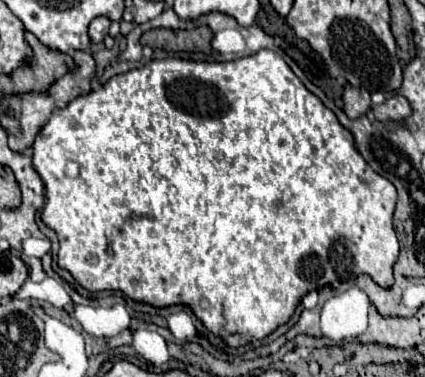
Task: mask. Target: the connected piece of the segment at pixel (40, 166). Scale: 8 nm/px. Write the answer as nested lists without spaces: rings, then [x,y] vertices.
[[[261,49],[249,57],[241,57],[241,59],[235,59],[235,61],[225,61],[225,63],[217,63],[217,61],[189,61],[189,59],[181,59],[181,57],[169,57],[169,59],[161,59],[161,61],[151,61],[143,67],[137,67],[137,69],[131,69],[127,73],[119,73],[115,77],[111,77],[99,91],[91,91],[87,95],[81,95],[73,101],[67,103],[67,107],[63,109],[55,109],[51,119],[41,127],[41,131],[37,133],[35,137],[35,143],[33,143],[33,167],[35,171],[39,173],[39,177],[43,179],[45,183],[45,197],[47,197],[47,203],[45,203],[45,209],[43,209],[43,223],[47,227],[51,227],[57,237],[59,237],[59,267],[61,269],[67,269],[73,279],[85,287],[87,291],[123,291],[125,295],[129,295],[131,299],[135,301],[143,301],[143,303],[149,303],[153,307],[169,307],[169,305],[189,305],[195,315],[203,321],[203,325],[213,331],[215,335],[223,337],[231,347],[241,347],[241,345],[247,345],[255,339],[263,339],[267,337],[273,329],[277,329],[279,325],[287,323],[289,317],[293,315],[297,303],[301,301],[301,297],[311,291],[311,289],[321,289],[321,287],[327,287],[331,281],[339,279],[339,281],[349,281],[351,277],[357,277],[359,273],[369,273],[373,277],[375,283],[379,283],[381,287],[389,287],[393,283],[393,263],[399,255],[399,241],[395,237],[395,231],[393,231],[393,209],[395,209],[395,201],[397,201],[397,193],[395,193],[395,187],[391,185],[391,181],[387,181],[385,177],[381,177],[379,173],[375,173],[371,169],[371,165],[367,165],[367,161],[361,157],[361,153],[355,149],[355,143],[353,143],[353,137],[351,133],[337,121],[335,113],[331,109],[327,109],[319,97],[315,97],[301,81],[299,77],[289,69],[289,65],[271,49]]]

